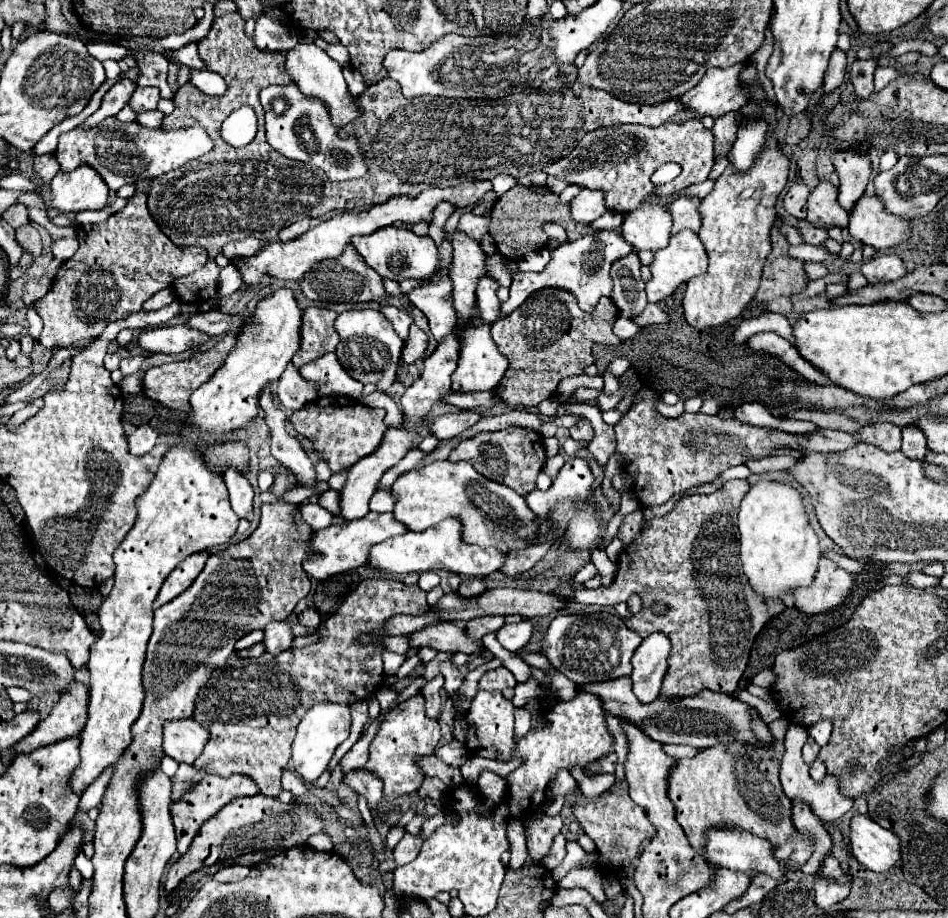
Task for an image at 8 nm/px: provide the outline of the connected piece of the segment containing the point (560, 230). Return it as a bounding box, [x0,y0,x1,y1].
[542,223,566,241]

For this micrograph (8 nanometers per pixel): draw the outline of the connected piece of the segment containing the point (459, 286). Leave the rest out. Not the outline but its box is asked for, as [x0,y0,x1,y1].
[450,231,508,391]

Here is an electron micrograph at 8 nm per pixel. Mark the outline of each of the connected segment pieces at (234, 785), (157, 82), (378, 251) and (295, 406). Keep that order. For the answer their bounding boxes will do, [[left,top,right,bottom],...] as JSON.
[[172,775,258,853],[138,51,174,99],[352,225,440,281],[278,365,318,411]]

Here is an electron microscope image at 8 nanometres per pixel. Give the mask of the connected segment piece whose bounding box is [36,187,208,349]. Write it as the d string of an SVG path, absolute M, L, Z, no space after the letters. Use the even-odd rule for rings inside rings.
M140 187L130 203L104 223L80 225L78 241L78 251L60 265L52 289L36 301L38 315L44 321L40 333L44 347L66 347L100 337L108 323L140 311L146 299L170 287L174 279L202 269L208 259L204 247L176 247L160 231L148 211L146 193Z

